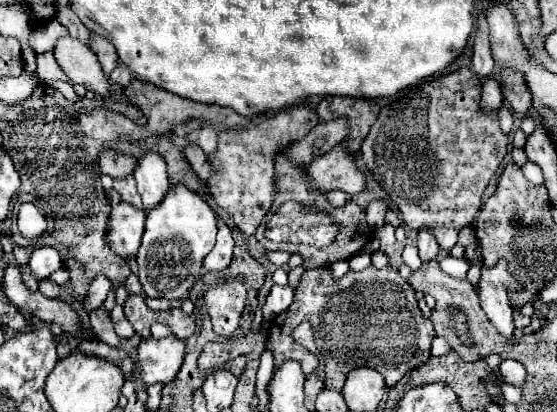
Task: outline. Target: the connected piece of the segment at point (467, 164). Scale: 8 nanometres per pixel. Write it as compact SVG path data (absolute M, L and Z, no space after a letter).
M460 68L452 74L422 82L400 94L398 100L386 104L362 142L362 160L366 168L388 192L394 206L398 206L404 222L408 226L430 224L440 248L446 252L458 242L458 230L476 218L482 192L508 152L508 136L500 130L498 116L478 112L480 90L482 84L470 68Z

